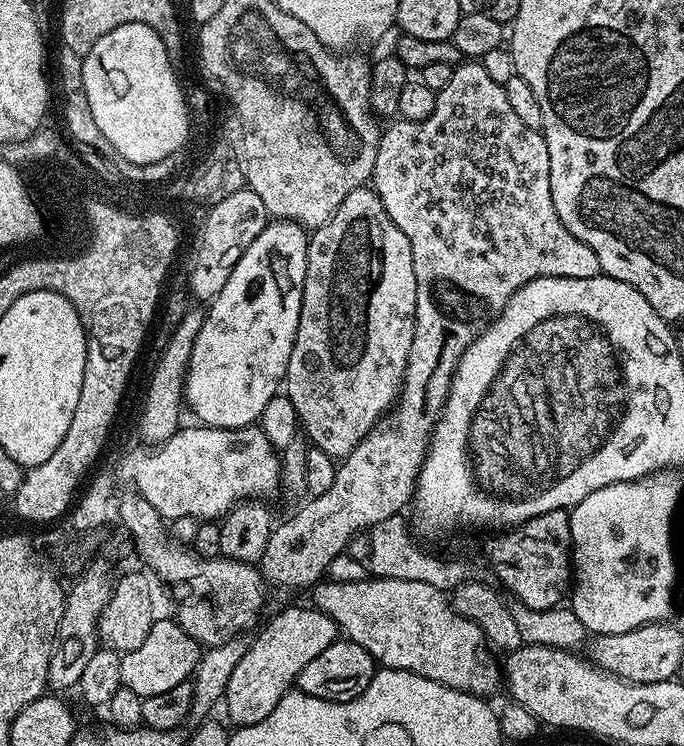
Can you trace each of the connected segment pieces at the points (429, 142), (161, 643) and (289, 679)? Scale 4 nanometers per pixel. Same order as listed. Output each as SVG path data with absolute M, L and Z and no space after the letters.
M461 62L452 69L450 82L442 86L442 90L436 94L434 102L434 114L425 120L402 120L397 119L396 124L389 128L385 127L380 134L378 154L374 158L374 170L370 181L371 187L382 198L382 206L386 206L386 214L406 234L410 242L410 254L414 254L414 278L416 279L416 325L414 326L414 342L410 342L410 358L406 362L404 382L400 386L398 403L385 415L384 419L366 434L366 438L358 444L337 467L336 477L326 490L326 494L311 497L307 502L301 503L296 513L289 520L284 520L275 525L270 534L270 542L266 542L266 554L262 554L259 562L261 577L280 588L305 588L311 589L325 579L330 562L334 558L345 555L348 543L354 537L367 533L376 524L383 522L392 515L398 515L405 511L404 507L413 503L416 494L416 479L420 473L420 467L424 464L424 456L428 452L428 446L432 439L432 429L436 427L440 413L444 410L444 404L448 401L448 391L452 385L452 376L456 373L456 363L462 358L462 354L471 346L481 332L500 315L501 310L510 302L510 298L522 286L534 282L538 278L594 278L601 275L598 254L586 246L566 226L562 226L562 218L558 218L558 210L554 210L554 198L550 194L550 150L546 150L543 131L525 126L510 106L506 98L506 90L503 84L494 82L490 74L486 74L483 63Z
M157 619L150 626L150 634L146 634L142 646L121 655L121 682L136 698L162 694L173 686L185 683L195 673L201 655L201 645L194 638L190 638L190 634L175 619Z
M307 607L282 609L264 629L261 627L255 633L256 637L251 637L246 654L234 666L224 691L222 708L228 711L233 725L245 728L262 722L284 695L293 691L296 676L302 674L303 668L338 638L336 623L319 608Z

